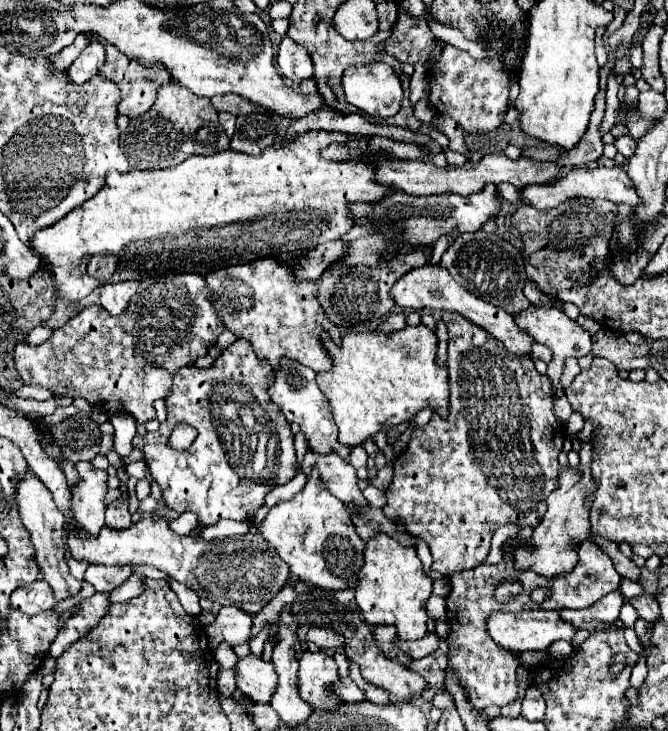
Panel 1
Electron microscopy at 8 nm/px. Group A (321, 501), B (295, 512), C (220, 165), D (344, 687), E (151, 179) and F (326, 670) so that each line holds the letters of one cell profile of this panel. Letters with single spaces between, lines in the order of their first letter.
A B
C E
D
F

